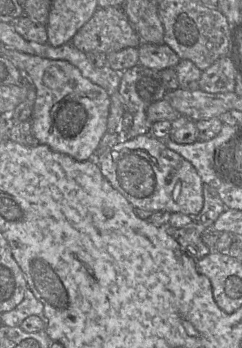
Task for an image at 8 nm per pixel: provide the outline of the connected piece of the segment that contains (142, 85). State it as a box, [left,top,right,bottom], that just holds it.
[119,64,167,142]

